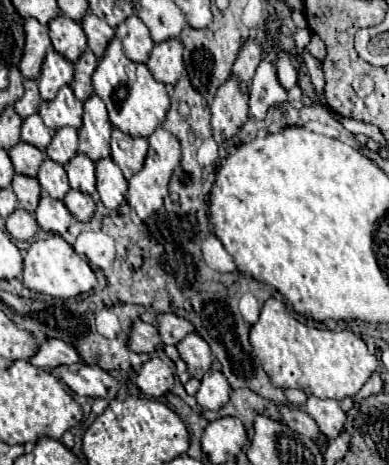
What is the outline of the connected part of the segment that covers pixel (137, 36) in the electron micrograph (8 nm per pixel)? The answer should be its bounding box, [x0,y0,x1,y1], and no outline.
[117,17,153,63]

